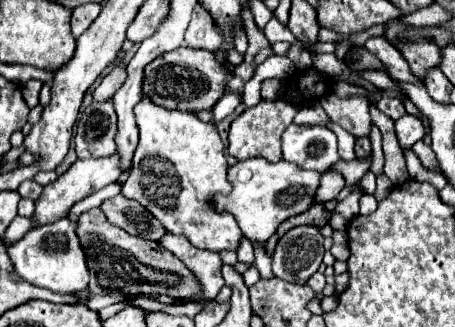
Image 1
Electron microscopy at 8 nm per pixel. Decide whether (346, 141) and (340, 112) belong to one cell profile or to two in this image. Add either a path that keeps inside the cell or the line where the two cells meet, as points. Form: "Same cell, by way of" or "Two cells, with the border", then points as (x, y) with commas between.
Two cells, with the border (331, 123), (340, 125), (343, 128), (343, 130), (350, 132), (350, 134), (353, 134), (357, 139)

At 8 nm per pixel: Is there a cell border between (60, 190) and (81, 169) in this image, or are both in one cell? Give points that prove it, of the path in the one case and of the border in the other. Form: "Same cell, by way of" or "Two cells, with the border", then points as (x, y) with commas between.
Same cell, by way of (69, 179)

